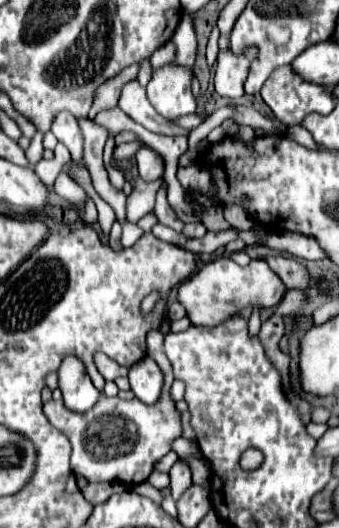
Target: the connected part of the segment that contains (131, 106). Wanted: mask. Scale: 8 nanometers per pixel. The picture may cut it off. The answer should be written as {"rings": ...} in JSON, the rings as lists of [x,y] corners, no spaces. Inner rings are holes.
{"rings":[[[130,81],[128,85],[124,85],[122,89],[122,95],[120,95],[120,101],[118,101],[118,107],[128,115],[132,117],[136,123],[144,125],[146,129],[154,131],[154,133],[162,133],[162,135],[184,135],[188,137],[190,131],[176,125],[176,123],[170,123],[170,121],[162,121],[162,117],[158,117],[158,113],[154,111],[154,107],[150,105],[148,97],[146,97],[146,91],[138,85],[138,81]]]}

